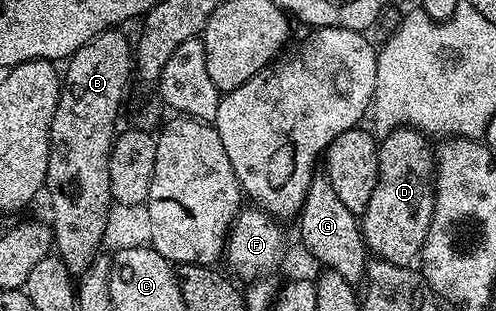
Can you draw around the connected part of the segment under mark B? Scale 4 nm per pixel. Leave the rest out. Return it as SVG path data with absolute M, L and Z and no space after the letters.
M111 29L92 37L80 50L70 56L64 67L64 86L56 105L50 130L50 152L48 153L48 173L44 184L45 194L50 194L50 216L48 222L54 232L54 251L64 261L64 265L74 277L81 277L90 268L99 254L98 246L105 240L105 223L112 200L108 181L108 161L110 150L116 138L119 126L118 114L122 111L122 98L126 95L126 86L136 67L132 54L132 43L126 40L122 29Z

